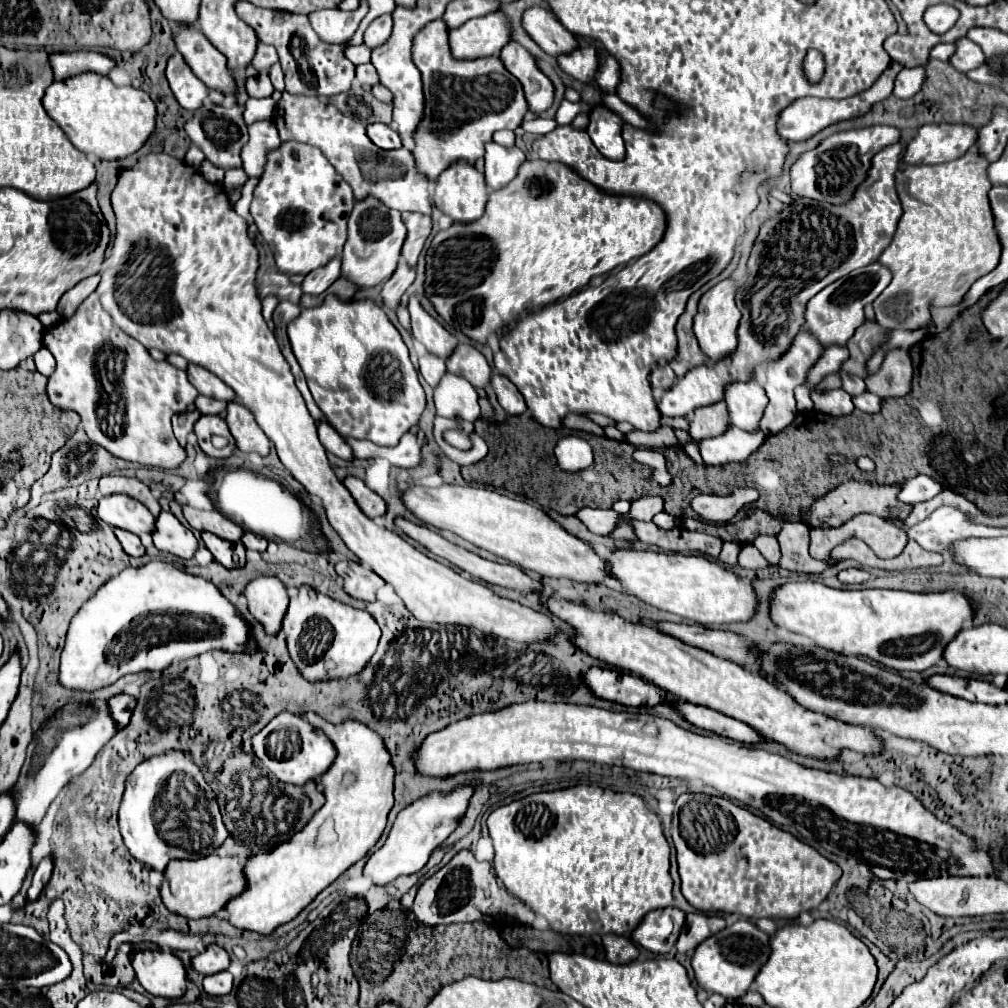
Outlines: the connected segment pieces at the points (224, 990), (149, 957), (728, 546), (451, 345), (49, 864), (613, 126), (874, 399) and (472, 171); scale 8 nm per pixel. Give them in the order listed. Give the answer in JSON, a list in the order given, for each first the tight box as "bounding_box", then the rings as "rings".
[{"bounding_box":[203,971,233,997],"rings":[[[221,971],[215,975],[207,975],[203,979],[203,989],[211,997],[221,997],[221,995],[231,993],[231,989],[233,989],[231,983],[233,983],[233,975],[229,971]]]},{"bounding_box":[131,951,187,999],"rings":[[[137,951],[131,957],[135,977],[143,989],[157,997],[177,999],[183,997],[187,985],[187,973],[179,957],[169,951]]]},{"bounding_box":[719,543,741,567],"rings":[[[723,543],[719,561],[733,567],[733,565],[737,565],[737,555],[739,555],[739,551],[741,551],[741,545],[739,545],[739,543]]]},{"bounding_box":[409,295,457,359],"rings":[[[415,295],[409,297],[409,313],[411,313],[411,327],[413,337],[423,343],[433,355],[447,359],[451,351],[457,347],[457,337],[451,335],[437,319],[433,319],[419,303]]]},{"bounding_box":[27,855,55,901],"rings":[[[49,855],[49,857],[45,857],[45,859],[35,867],[33,881],[31,881],[31,887],[29,887],[29,893],[27,893],[27,899],[29,899],[29,901],[37,899],[39,893],[43,891],[43,887],[49,883],[51,873],[53,873],[53,863],[55,863],[55,859]]]},{"bounding_box":[587,105,625,161],"rings":[[[595,105],[591,109],[591,123],[587,127],[587,133],[595,147],[613,161],[621,161],[625,157],[625,145],[621,137],[623,119],[619,119],[615,113],[611,113],[603,105]]]},{"bounding_box":[853,391,881,413],"rings":[[[869,391],[853,397],[853,403],[855,403],[857,409],[861,409],[865,413],[877,413],[881,409],[881,399],[877,395],[869,393]]]},{"bounding_box":[435,161,489,223],"rings":[[[459,161],[439,175],[435,187],[435,205],[453,221],[471,223],[485,213],[489,187],[483,173],[473,165]]]}]

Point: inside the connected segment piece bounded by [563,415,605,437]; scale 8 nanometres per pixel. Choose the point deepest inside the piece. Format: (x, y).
(578, 422)

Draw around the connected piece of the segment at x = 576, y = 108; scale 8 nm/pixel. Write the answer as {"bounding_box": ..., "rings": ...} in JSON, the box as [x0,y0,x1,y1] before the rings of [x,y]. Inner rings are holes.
{"bounding_box":[555,99,589,125],"rings":[[[563,99],[559,109],[557,109],[557,113],[555,113],[555,121],[559,125],[569,125],[573,121],[573,117],[579,115],[581,111],[589,111],[589,105],[585,105],[585,103],[571,103],[571,101]]]}

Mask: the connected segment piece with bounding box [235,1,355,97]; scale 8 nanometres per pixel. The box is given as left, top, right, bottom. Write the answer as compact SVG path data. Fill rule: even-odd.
M237 1L235 11L245 23L255 29L259 41L277 49L285 73L285 89L291 95L331 97L351 89L351 81L355 79L355 65L345 57L345 45L331 45L319 39L307 15L291 15L285 11L261 9L247 1Z

